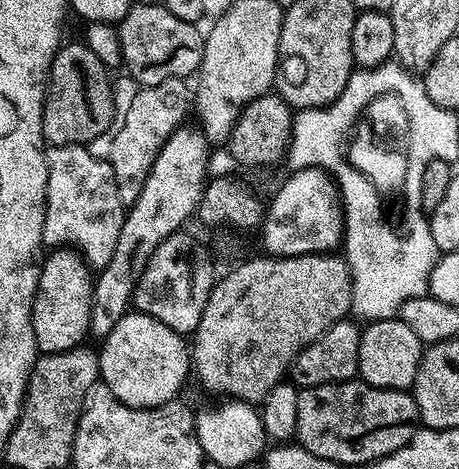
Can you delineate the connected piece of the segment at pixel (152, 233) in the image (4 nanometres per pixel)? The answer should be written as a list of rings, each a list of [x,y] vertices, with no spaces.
[[[188,126],[177,127],[176,132],[166,141],[166,145],[162,145],[162,153],[158,153],[158,157],[146,177],[146,185],[142,185],[142,193],[138,193],[138,201],[134,206],[127,208],[122,233],[118,233],[118,245],[114,249],[114,257],[110,257],[110,265],[99,268],[98,274],[95,276],[92,284],[92,308],[88,326],[88,334],[93,340],[96,338],[96,341],[103,341],[110,333],[110,329],[114,329],[114,325],[118,325],[118,321],[122,321],[122,317],[128,314],[133,306],[132,295],[136,292],[136,286],[154,249],[158,249],[158,245],[166,237],[181,230],[188,218],[192,219],[197,214],[197,207],[203,199],[205,186],[210,179],[210,175],[208,175],[210,140],[199,126]]]

